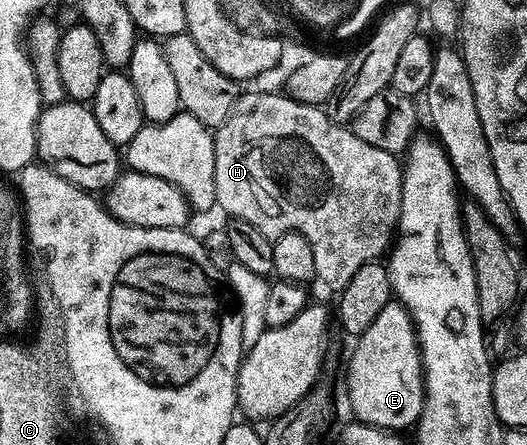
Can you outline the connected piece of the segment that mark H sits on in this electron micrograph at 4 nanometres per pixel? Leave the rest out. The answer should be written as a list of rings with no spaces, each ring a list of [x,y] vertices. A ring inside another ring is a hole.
[[[242,92],[237,98],[237,106],[233,109],[233,114],[229,116],[222,125],[216,126],[213,133],[215,143],[215,195],[217,205],[225,208],[229,212],[230,218],[239,217],[247,219],[263,235],[270,239],[282,237],[285,233],[302,233],[311,243],[311,251],[315,254],[316,280],[322,281],[329,289],[340,291],[347,287],[351,281],[351,275],[363,267],[363,263],[369,263],[386,256],[387,250],[392,246],[397,232],[397,220],[401,214],[401,170],[402,162],[396,156],[383,147],[375,147],[371,143],[363,143],[359,135],[355,135],[352,128],[344,124],[338,124],[328,116],[326,110],[318,105],[307,105],[296,101],[293,97],[280,93],[245,93]]]

